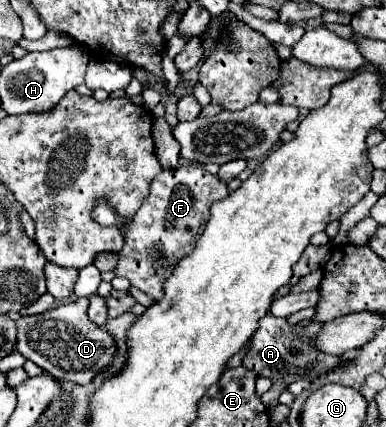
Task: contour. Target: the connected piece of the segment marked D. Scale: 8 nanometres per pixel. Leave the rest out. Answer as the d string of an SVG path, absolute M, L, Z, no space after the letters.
M80 297L74 303L60 305L40 315L22 317L16 321L16 349L24 359L34 361L38 367L44 369L56 381L68 381L86 385L92 377L104 369L114 357L114 339L108 331L94 325L88 315L88 297Z

